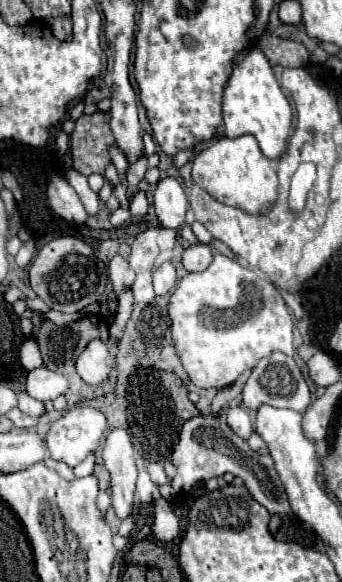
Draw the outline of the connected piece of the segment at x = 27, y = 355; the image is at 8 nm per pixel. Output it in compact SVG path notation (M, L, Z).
M26 339L26 343L20 349L20 363L26 371L36 369L42 365L42 357L40 357L40 349L36 345L34 339Z

